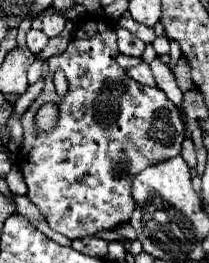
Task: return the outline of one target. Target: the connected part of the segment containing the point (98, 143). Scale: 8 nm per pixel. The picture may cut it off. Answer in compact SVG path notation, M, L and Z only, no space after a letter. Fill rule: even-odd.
M84 17L74 31L64 53L48 59L50 73L46 85L38 99L20 117L24 127L24 143L18 151L18 167L24 173L28 185L28 199L46 217L52 231L66 235L68 239L90 237L100 231L112 231L130 221L134 201L132 201L132 181L134 177L156 163L168 161L180 155L182 141L186 137L186 127L178 107L166 97L158 87L140 85L132 81L124 69L116 63L116 31L112 19L92 19ZM62 69L68 79L68 93L58 95L54 89L54 71ZM44 103L54 103L58 107L58 123L52 131L40 131L36 127L36 113ZM126 163L126 171L120 173L118 167Z

